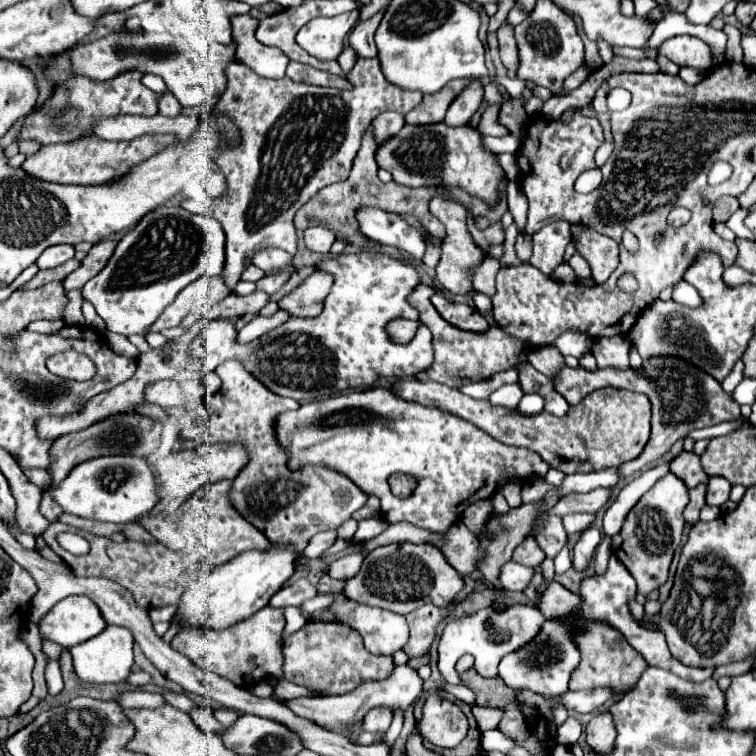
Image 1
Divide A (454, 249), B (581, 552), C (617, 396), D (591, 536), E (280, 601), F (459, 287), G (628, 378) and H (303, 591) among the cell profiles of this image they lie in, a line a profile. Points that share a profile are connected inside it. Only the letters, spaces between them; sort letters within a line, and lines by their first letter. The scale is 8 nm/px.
A F
B D
C
E H
G

